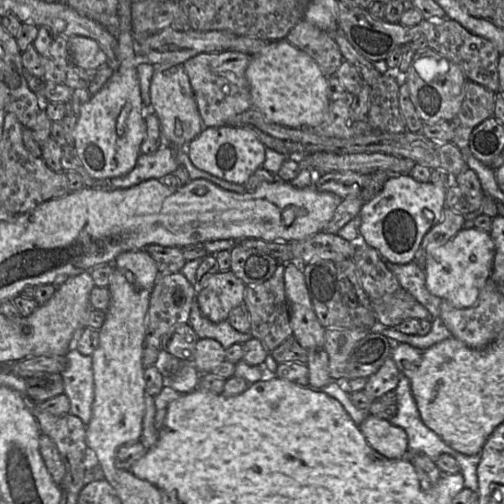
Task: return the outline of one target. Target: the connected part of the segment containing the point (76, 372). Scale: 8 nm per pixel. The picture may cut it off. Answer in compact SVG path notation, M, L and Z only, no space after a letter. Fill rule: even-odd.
M70 349L66 353L67 366L61 373L64 393L70 401L70 413L78 417L86 426L91 419L92 405L94 401L94 382L92 357L84 356L76 349Z

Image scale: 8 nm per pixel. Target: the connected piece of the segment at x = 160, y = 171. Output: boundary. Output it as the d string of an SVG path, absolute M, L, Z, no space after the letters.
M162 144L150 155L140 154L134 168L128 174L109 181L97 181L93 188L126 189L149 179L173 174L180 165L187 169L191 181L205 179L224 190L246 193L244 185L228 182L196 168L187 154L187 147L181 150L173 148L170 144Z

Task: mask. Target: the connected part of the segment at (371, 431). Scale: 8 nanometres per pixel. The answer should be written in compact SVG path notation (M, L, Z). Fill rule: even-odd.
M369 413L359 427L368 444L382 456L401 459L408 455L408 437L403 428Z

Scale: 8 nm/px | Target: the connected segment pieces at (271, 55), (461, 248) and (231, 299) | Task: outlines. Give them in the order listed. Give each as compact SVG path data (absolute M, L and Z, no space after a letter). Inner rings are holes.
M286 39L268 42L259 53L251 56L246 69L246 78L250 87L252 106L267 120L288 128L308 129L318 127L327 119L331 102L327 95L328 77L323 74L310 55L299 50Z
M475 227L461 229L444 245L426 251L424 271L427 290L456 308L473 306L490 278L494 255L495 245L489 233Z
M219 271L197 288L201 313L214 323L228 319L230 311L244 301L246 284L232 271Z

